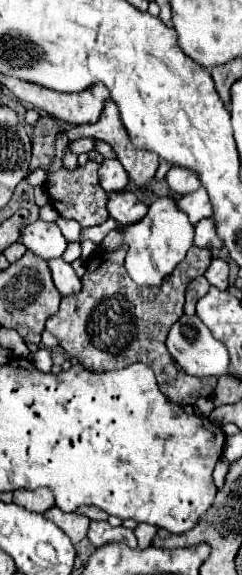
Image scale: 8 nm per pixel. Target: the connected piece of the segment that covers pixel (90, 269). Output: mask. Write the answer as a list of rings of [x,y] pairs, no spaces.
[[[121,245],[117,251],[95,251],[85,265],[87,271],[81,277],[81,291],[61,299],[57,315],[47,321],[47,331],[51,331],[59,339],[59,345],[65,349],[65,353],[75,357],[85,369],[111,371],[139,361],[155,371],[157,385],[169,401],[181,405],[195,403],[199,397],[211,397],[217,379],[187,375],[181,371],[181,367],[177,367],[165,347],[171,325],[183,315],[185,289],[191,281],[187,275],[203,275],[211,263],[211,251],[193,245],[187,251],[187,257],[175,267],[173,275],[165,277],[161,287],[135,285],[123,267],[125,253],[125,245]]]

